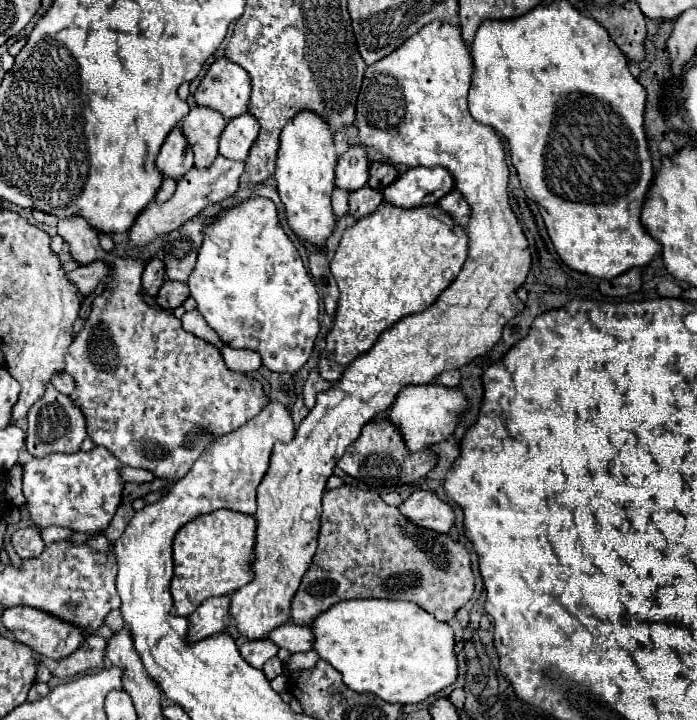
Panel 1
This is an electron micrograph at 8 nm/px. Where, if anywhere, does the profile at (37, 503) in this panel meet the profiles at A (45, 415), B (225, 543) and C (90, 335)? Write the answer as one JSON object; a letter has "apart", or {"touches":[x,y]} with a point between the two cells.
{"A":{"touches":[56,452]},"B":"apart","C":{"touches":[110,453]}}

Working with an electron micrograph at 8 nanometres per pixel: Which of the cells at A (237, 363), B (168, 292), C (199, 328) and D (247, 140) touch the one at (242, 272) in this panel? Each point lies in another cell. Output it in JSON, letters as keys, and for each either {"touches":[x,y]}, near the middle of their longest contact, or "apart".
{"A":{"touches":[246,349]},"B":{"touches":[189,289]},"C":{"touches":[210,326]},"D":"apart"}

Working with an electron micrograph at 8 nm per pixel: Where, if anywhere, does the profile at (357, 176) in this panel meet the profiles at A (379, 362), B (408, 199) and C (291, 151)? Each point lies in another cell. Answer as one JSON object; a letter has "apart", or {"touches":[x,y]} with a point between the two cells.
{"A":{"touches":[365,147]},"B":"apart","C":{"touches":[334,170]}}

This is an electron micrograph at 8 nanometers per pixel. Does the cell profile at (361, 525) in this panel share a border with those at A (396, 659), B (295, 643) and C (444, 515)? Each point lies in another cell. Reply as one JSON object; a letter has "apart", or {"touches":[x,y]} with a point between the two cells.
{"A":{"touches":[383,598]},"B":{"touches":[298,624]},"C":{"touches":[418,524]}}

